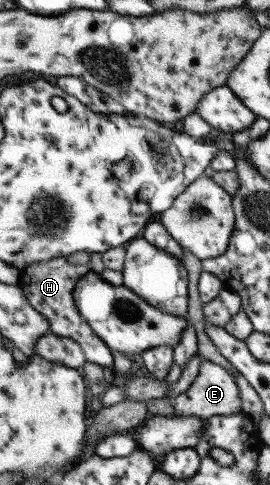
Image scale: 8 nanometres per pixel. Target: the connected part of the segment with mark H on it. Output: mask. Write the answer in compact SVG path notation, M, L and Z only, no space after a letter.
M66 256L51 258L45 262L33 262L31 266L21 270L18 282L28 302L49 322L49 332L62 337L73 338L81 347L87 362L104 367L113 367L112 350L100 337L96 336L90 325L80 316L74 302L73 292L79 278L91 270L87 265L70 264Z

